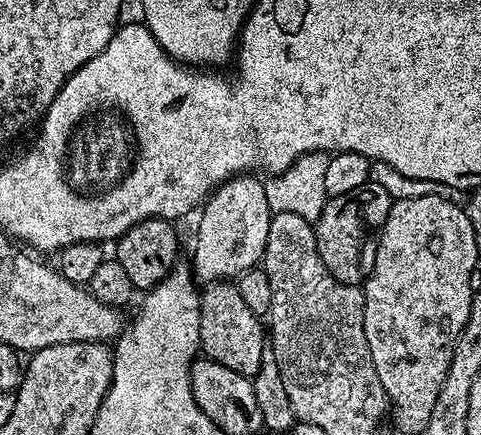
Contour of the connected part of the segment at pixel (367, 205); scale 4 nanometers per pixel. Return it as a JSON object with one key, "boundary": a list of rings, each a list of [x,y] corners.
{"boundary":[[[367,181],[363,187],[358,187],[352,193],[344,193],[343,195],[332,195],[326,200],[323,212],[320,213],[319,219],[314,221],[316,249],[319,250],[320,261],[324,263],[324,268],[328,269],[328,273],[332,277],[336,277],[336,281],[340,281],[344,285],[359,286],[364,279],[364,263],[362,267],[362,238],[365,237],[366,231],[362,226],[367,223],[374,229],[381,228],[382,223],[388,217],[390,212],[391,197],[385,187]]]}

